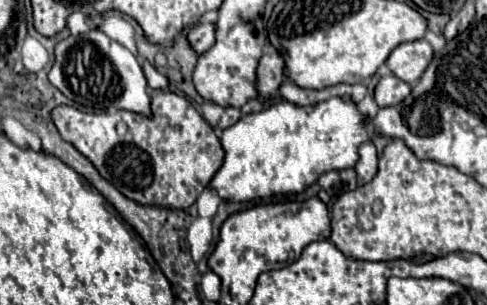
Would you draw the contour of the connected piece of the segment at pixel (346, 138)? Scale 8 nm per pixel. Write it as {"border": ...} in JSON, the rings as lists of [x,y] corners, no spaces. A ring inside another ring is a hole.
{"border":[[[332,97],[308,107],[278,101],[260,113],[240,117],[238,123],[222,131],[220,141],[226,157],[210,181],[210,187],[226,201],[252,201],[274,193],[300,193],[322,173],[348,169],[358,163],[360,145],[370,141],[368,123],[370,117],[360,113],[354,101],[342,97]]]}

